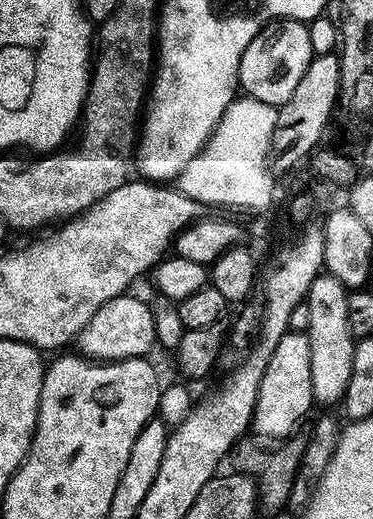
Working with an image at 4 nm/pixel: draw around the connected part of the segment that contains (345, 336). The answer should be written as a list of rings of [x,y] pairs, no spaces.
[[[322,274],[314,282],[306,301],[306,312],[308,308],[308,329],[306,335],[310,342],[310,374],[314,378],[314,398],[316,404],[343,405],[344,396],[350,390],[350,382],[354,374],[354,358],[356,357],[357,340],[352,337],[350,330],[350,317],[348,317],[349,289],[344,287],[338,278]]]

